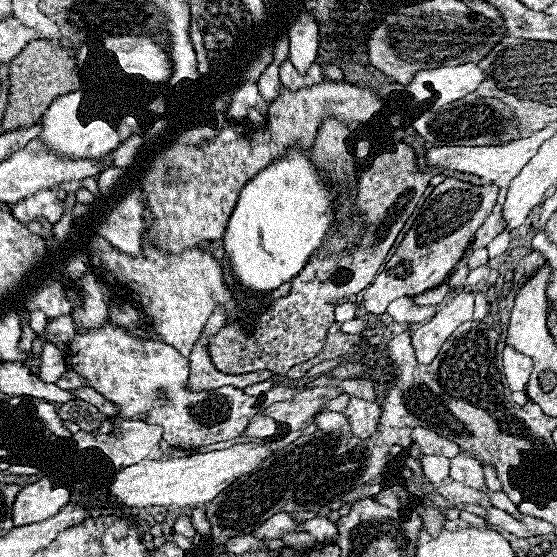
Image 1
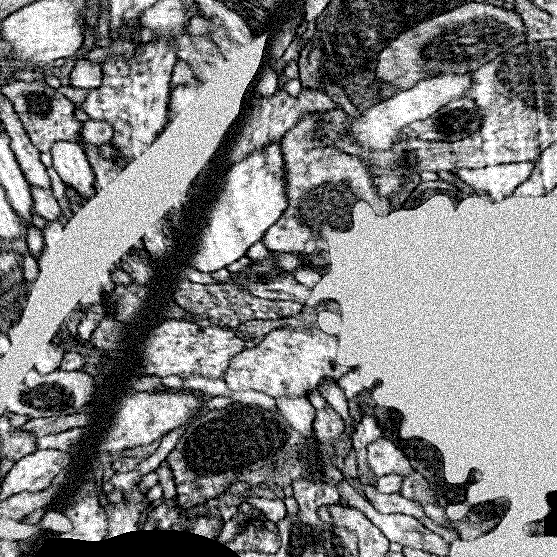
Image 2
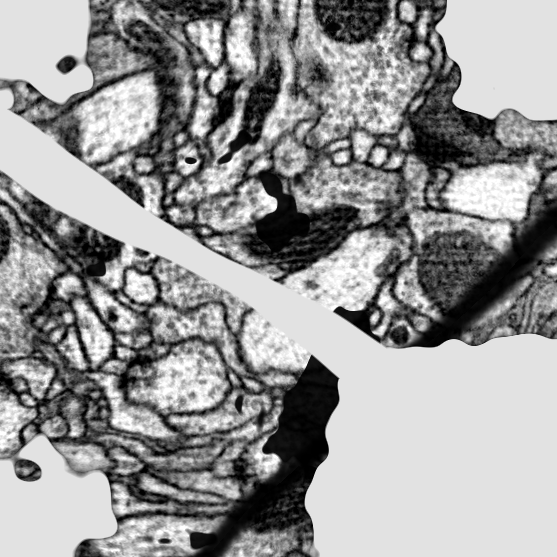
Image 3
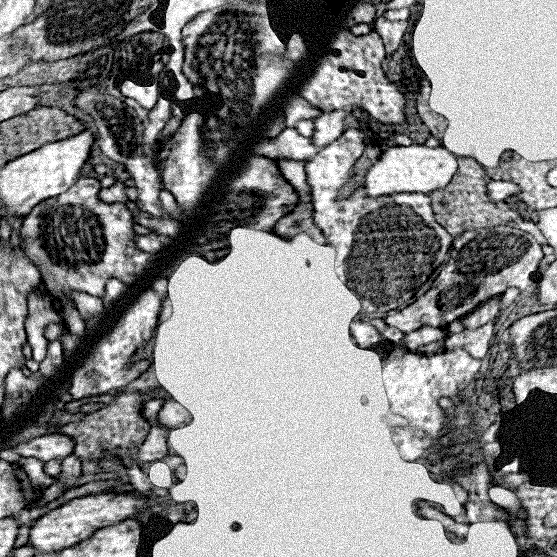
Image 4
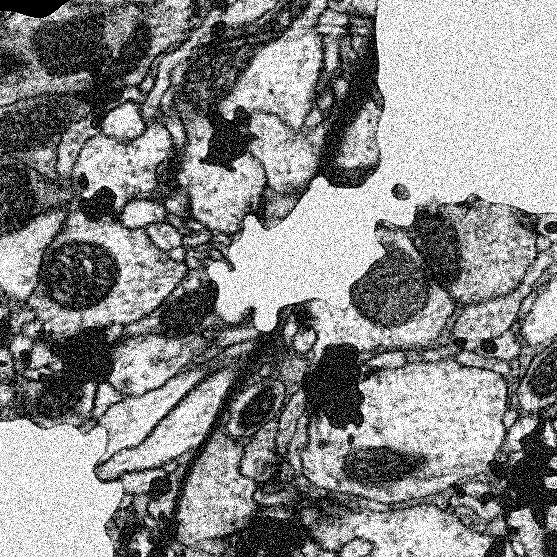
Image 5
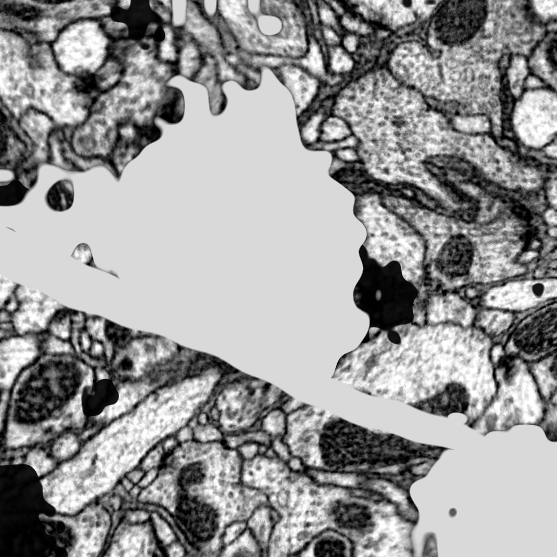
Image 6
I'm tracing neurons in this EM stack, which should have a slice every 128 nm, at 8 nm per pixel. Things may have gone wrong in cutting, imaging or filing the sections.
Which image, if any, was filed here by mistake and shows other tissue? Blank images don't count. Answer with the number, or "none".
none

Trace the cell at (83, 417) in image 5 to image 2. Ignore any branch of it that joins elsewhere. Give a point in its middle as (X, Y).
(10, 176)

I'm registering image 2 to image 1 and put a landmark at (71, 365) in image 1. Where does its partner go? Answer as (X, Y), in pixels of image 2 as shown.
(109, 314)

